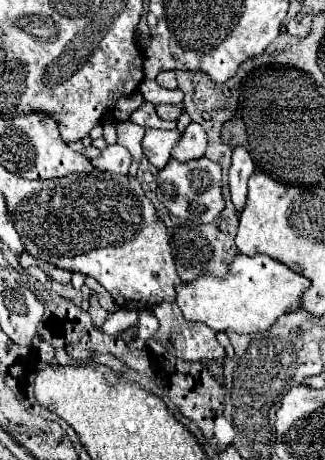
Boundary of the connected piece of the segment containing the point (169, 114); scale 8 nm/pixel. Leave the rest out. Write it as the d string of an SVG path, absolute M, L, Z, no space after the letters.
M161 104L161 106L157 106L157 112L159 112L165 120L175 122L175 120L179 120L179 116L185 112L185 106L183 106L183 104L177 104L177 106L171 106L171 104Z

